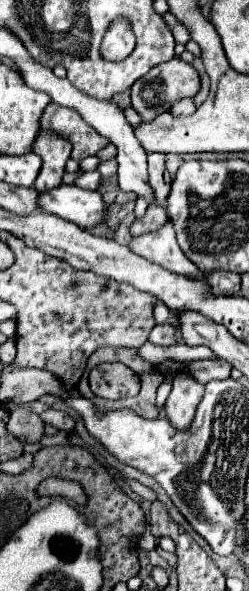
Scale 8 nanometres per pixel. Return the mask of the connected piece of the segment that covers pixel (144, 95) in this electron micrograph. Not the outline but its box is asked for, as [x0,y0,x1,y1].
[131,57,199,121]

